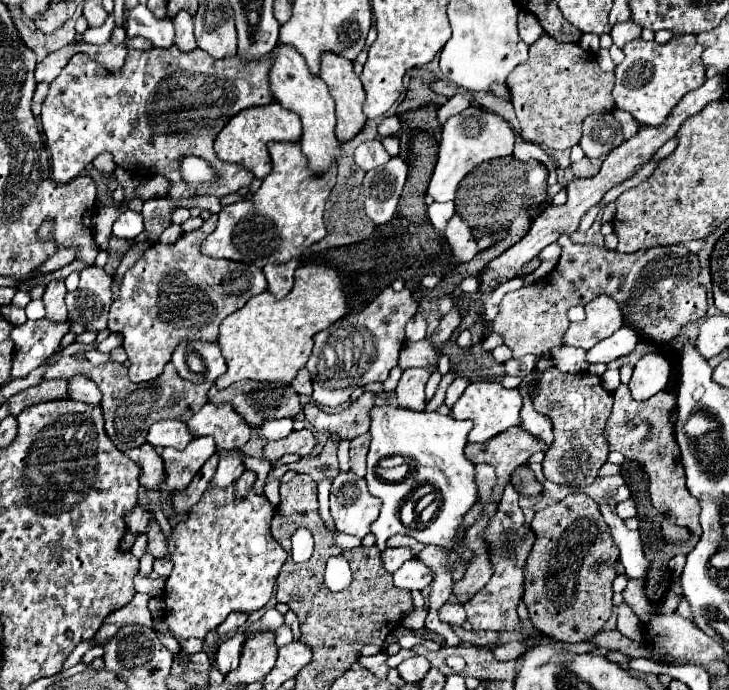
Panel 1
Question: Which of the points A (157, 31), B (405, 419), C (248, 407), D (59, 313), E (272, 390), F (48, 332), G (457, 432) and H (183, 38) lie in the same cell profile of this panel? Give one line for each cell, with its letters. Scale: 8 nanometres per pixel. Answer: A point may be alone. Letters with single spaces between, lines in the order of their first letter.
A
B G
C E
D
F
H

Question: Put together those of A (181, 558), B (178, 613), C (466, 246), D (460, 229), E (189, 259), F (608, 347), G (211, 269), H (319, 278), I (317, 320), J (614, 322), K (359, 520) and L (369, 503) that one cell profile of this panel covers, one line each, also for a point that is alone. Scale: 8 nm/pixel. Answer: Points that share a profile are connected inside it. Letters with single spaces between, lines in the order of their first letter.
A B
C D
E G
F
H I
J
K L

